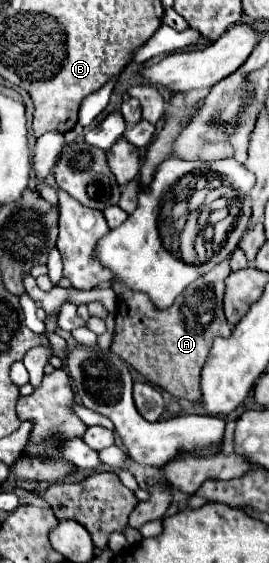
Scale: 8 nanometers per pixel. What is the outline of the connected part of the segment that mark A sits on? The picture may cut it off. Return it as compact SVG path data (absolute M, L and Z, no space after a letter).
M222 261L212 271L196 279L188 289L176 297L168 309L156 309L148 295L128 289L124 283L114 283L112 289L118 297L116 307L116 333L112 353L122 357L152 385L162 387L176 399L200 401L200 371L208 359L208 351L216 337L230 337L232 325L222 311L224 281L228 277L228 261Z

